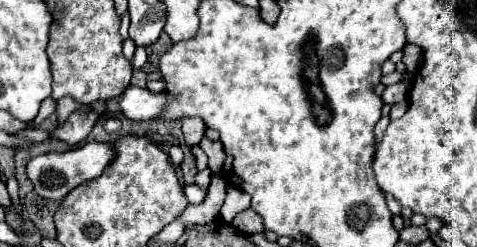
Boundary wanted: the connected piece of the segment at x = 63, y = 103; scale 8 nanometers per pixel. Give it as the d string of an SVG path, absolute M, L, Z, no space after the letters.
M64 97L64 99L58 99L56 101L56 117L58 117L58 123L66 123L66 119L74 113L74 111L86 111L88 113L88 107L82 107L80 103L76 103L72 97Z

